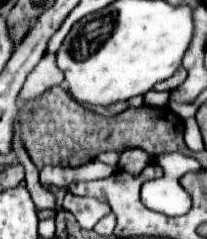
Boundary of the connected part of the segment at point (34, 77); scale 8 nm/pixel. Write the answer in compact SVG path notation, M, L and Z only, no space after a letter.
M45 53L43 59L37 63L37 67L27 75L27 81L23 85L23 91L19 93L17 107L21 111L23 103L43 95L47 89L63 83L63 71L57 67L55 53Z

